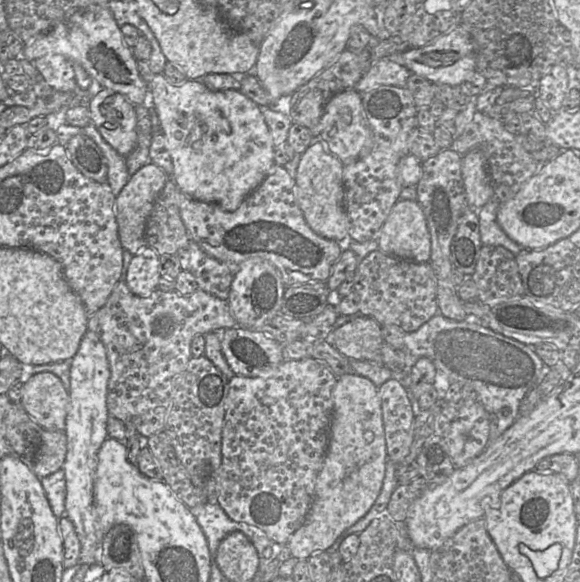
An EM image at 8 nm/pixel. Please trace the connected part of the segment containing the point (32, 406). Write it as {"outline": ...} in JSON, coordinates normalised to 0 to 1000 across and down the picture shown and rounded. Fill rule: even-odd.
{"outline":[[[72,639],[53,646],[40,660],[34,694],[74,737],[110,741],[119,674],[97,644]]]}

